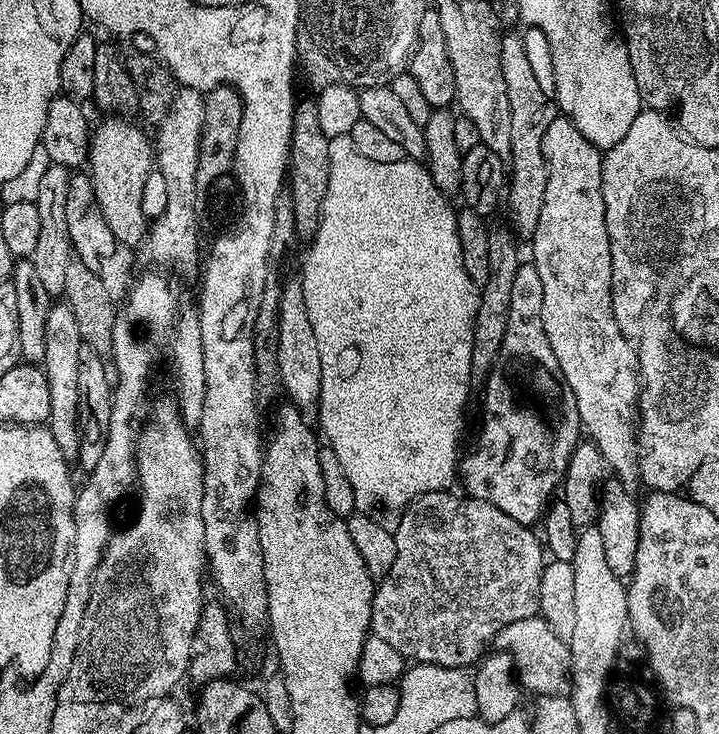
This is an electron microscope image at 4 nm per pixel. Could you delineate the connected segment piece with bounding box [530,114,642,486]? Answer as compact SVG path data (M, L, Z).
M557 114L554 122L546 129L546 138L542 138L542 150L548 160L548 177L546 178L546 198L542 198L542 214L538 218L538 226L530 237L532 244L531 263L536 265L538 275L542 278L542 322L546 326L546 338L550 338L550 350L554 350L554 358L558 358L558 366L570 386L570 390L576 399L578 414L583 431L590 437L592 443L598 446L605 465L614 471L615 479L623 484L632 486L638 480L638 401L640 399L641 379L638 375L638 361L636 350L630 341L624 337L618 322L614 318L614 306L612 305L612 259L610 258L610 238L606 234L606 206L602 202L602 162L604 157L601 149L593 146L587 140L582 130L574 126L568 117Z

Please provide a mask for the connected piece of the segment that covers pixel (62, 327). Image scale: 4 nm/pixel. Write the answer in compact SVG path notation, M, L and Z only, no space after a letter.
M66 302L53 303L46 314L46 354L42 367L46 374L46 383L50 386L50 418L46 427L54 434L58 450L70 462L80 455L80 395L78 394L78 350L82 341L78 334L78 322L74 319L74 310Z

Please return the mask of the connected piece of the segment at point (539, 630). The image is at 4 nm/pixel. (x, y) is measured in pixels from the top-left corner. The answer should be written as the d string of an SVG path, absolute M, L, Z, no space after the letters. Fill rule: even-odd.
M537 614L522 618L522 622L510 622L496 636L495 647L512 655L516 663L518 679L525 693L533 692L533 697L568 696L572 686L572 649L569 641L558 638L554 630Z

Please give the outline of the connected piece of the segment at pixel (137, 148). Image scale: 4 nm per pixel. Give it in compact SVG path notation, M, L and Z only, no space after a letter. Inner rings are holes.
M104 118L97 128L95 125L86 165L98 206L102 206L110 234L114 234L120 246L139 245L150 227L149 217L144 217L144 187L148 184L148 175L154 172L154 144L150 136L148 140L147 134L132 122L128 118Z

